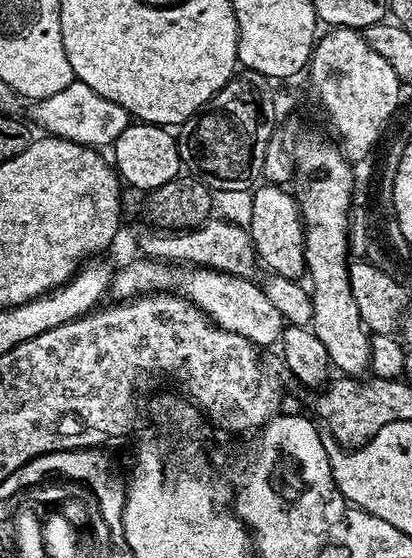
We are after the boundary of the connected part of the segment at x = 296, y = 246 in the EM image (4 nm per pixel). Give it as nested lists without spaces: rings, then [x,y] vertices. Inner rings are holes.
[[[264,183],[253,192],[253,211],[246,228],[252,236],[259,264],[263,268],[265,265],[269,274],[295,279],[305,276],[304,220],[300,218],[299,201],[285,186]]]

